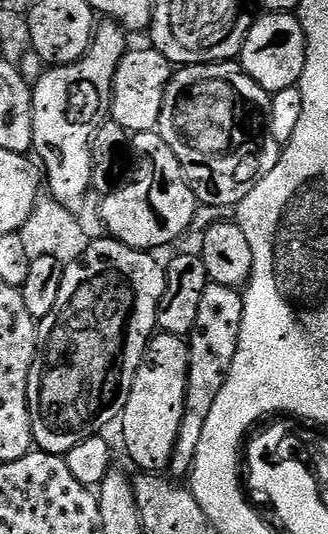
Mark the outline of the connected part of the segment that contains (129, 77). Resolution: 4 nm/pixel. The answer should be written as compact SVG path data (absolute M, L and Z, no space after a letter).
M153 46L132 47L121 58L111 87L110 119L125 126L128 134L158 129L165 90L173 75L173 65Z

